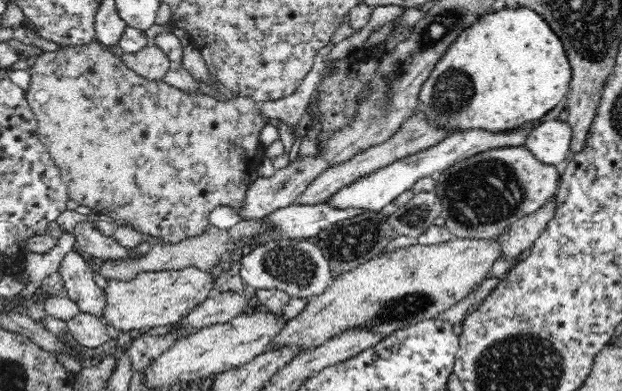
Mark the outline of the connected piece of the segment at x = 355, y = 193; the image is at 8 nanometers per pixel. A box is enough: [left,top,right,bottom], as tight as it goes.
[329,105,565,213]

